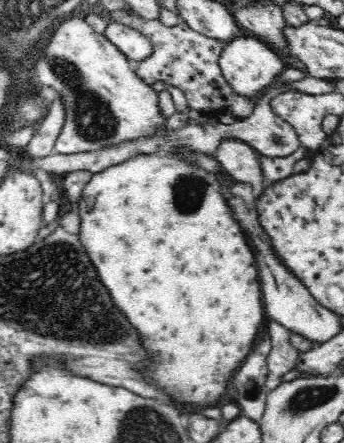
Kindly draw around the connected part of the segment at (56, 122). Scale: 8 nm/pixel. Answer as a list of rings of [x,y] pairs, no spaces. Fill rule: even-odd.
[[[61,98],[54,99],[50,105],[48,116],[39,125],[36,134],[29,144],[23,148],[27,159],[44,158],[55,154],[55,143],[65,123],[65,106]]]

